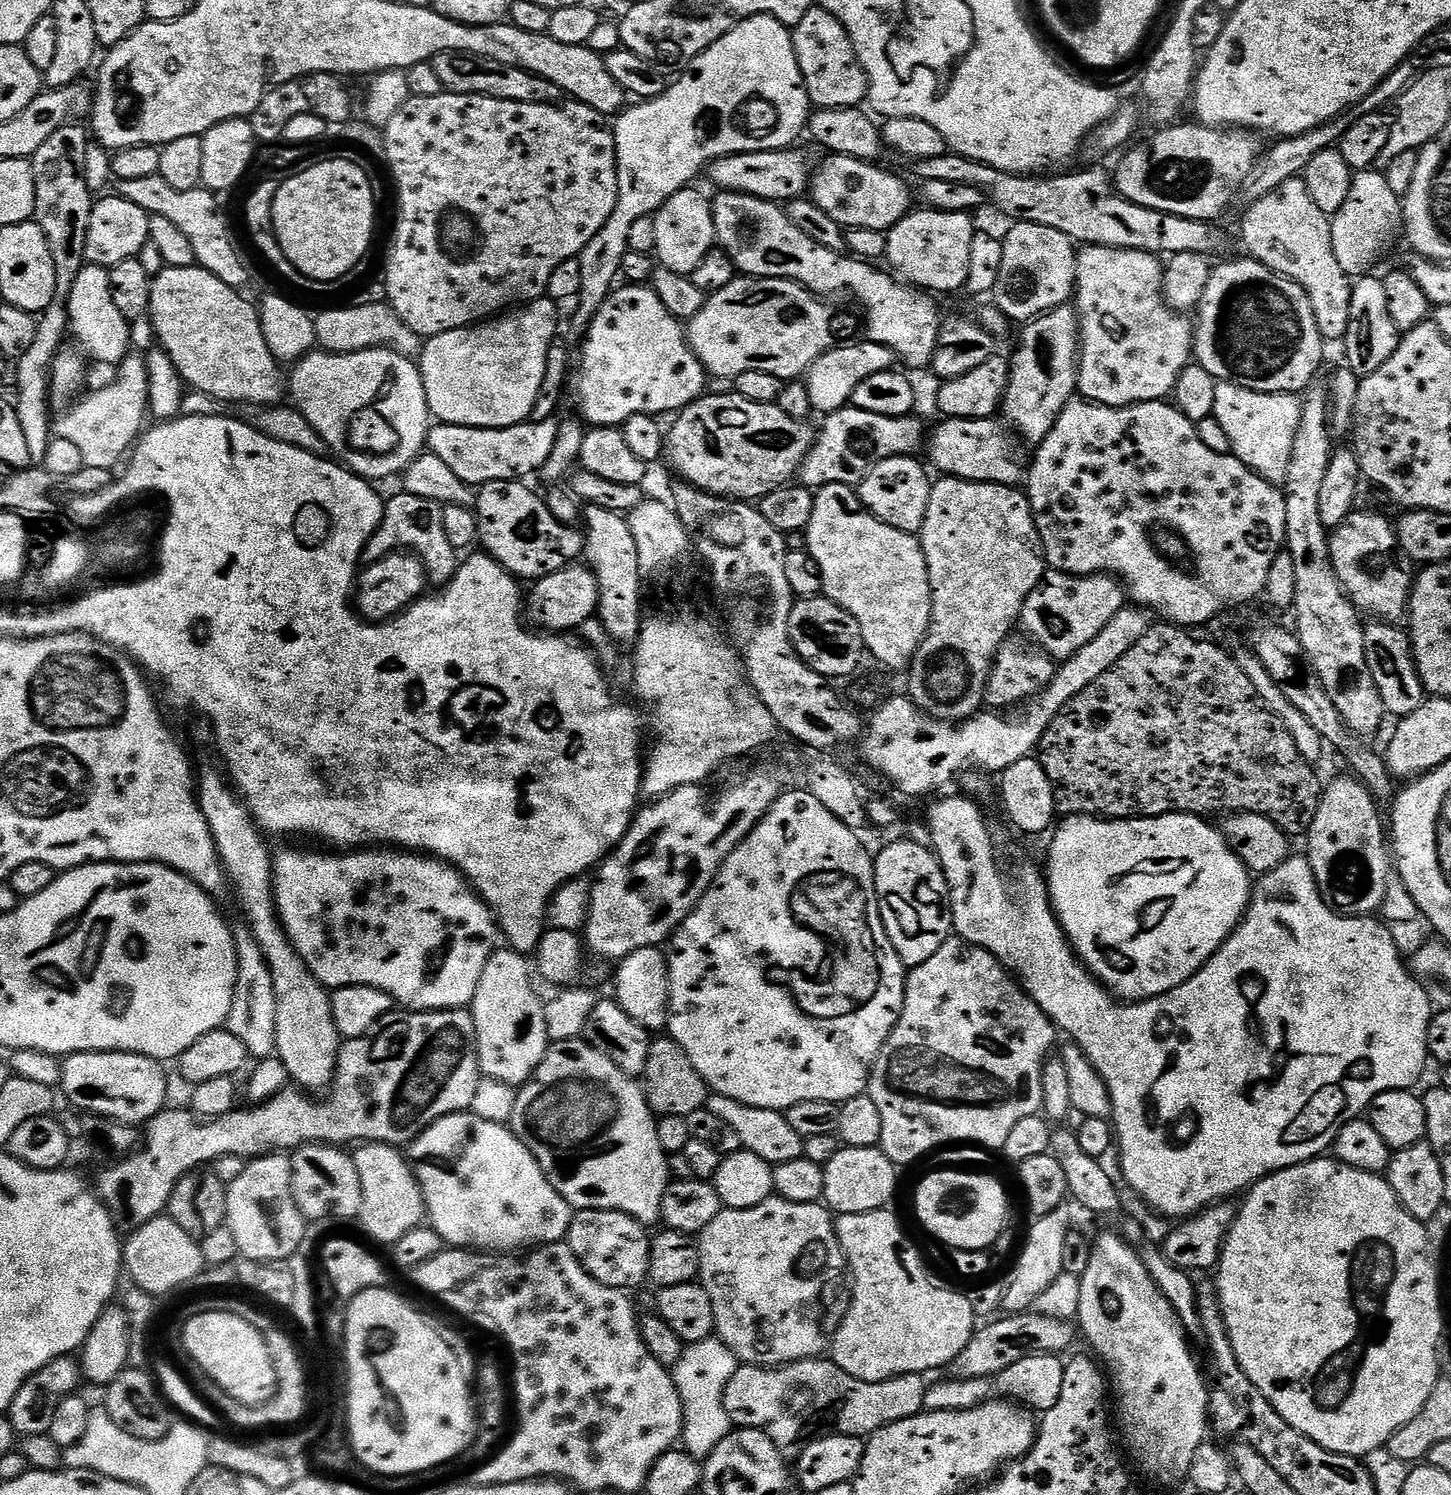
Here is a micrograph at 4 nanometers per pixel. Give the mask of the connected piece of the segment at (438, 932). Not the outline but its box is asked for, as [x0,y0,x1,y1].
[272,848,498,1012]

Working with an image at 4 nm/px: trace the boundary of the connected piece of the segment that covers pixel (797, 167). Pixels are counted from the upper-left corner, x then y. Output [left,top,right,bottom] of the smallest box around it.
[707,150,814,202]

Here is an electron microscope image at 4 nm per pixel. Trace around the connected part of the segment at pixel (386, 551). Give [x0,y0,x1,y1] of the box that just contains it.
[364,490,458,586]

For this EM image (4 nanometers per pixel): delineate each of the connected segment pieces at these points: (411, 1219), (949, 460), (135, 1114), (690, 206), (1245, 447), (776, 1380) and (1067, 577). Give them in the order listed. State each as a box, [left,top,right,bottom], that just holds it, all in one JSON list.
[[354,1142,425,1246],[926,419,1016,482],[60,1052,168,1126],[651,186,717,277],[1212,382,1303,482],[724,1359,928,1450],[1022,570,1125,658]]

